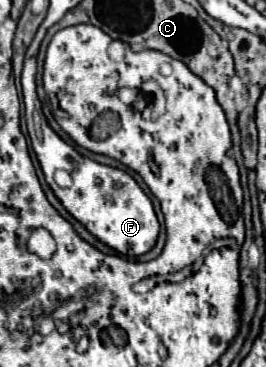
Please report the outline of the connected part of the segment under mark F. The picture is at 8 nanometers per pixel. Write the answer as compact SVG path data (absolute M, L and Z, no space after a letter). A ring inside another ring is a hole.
M46 124L46 126L47 131L43 131L43 139L32 139L32 143L40 143L40 145L34 145L34 153L44 171L46 183L52 187L54 195L60 199L66 211L74 219L78 219L96 239L100 239L102 243L106 243L108 247L112 247L122 255L138 257L150 251L158 239L160 223L152 209L152 201L140 189L140 185L128 173L116 167L100 165L88 157L82 157L72 145L62 141L49 125ZM56 169L64 169L70 173L74 181L70 189L60 189L54 183L52 177Z

